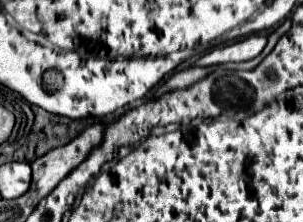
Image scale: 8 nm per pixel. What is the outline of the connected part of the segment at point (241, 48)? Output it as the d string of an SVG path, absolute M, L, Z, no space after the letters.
M249 35L233 45L225 45L221 49L213 49L211 53L203 55L201 59L197 59L193 63L193 67L209 67L209 65L221 65L221 63L229 63L229 61L249 61L253 57L257 57L263 47L265 47L267 39L263 35Z

